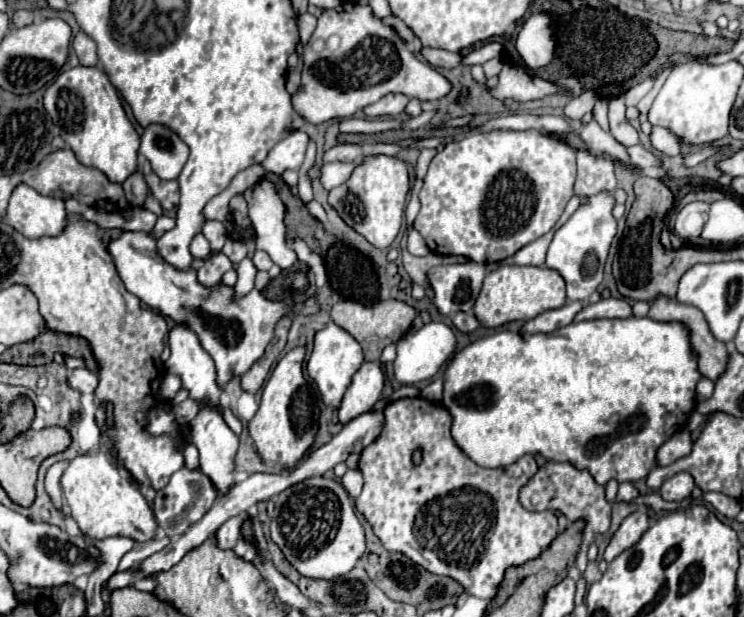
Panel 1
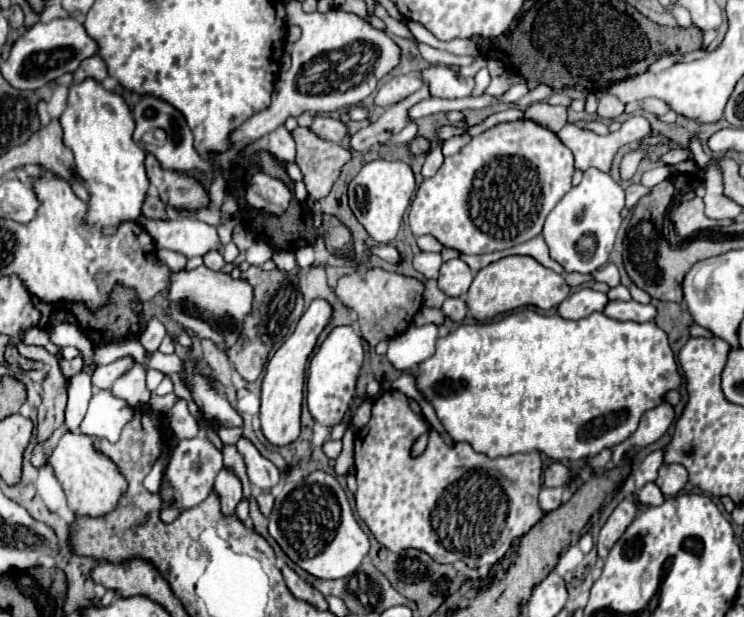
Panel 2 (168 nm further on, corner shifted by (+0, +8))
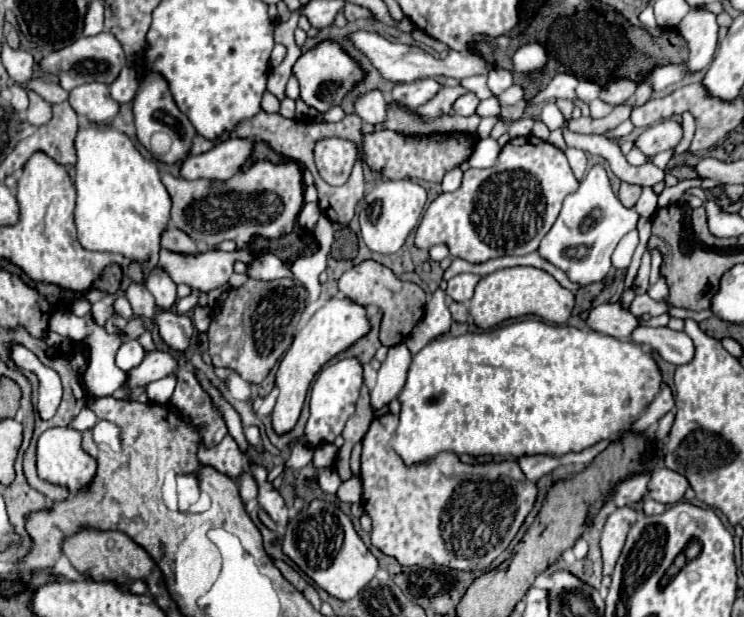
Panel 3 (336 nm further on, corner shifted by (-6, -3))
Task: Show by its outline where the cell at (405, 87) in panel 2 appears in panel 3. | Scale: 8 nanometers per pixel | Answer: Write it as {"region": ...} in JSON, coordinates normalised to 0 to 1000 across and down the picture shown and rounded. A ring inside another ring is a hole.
{"region":[[[579,125],[555,131],[555,135],[534,135],[528,141],[528,167],[534,167],[536,173],[558,177],[574,167],[590,147],[590,141],[593,138]]]}

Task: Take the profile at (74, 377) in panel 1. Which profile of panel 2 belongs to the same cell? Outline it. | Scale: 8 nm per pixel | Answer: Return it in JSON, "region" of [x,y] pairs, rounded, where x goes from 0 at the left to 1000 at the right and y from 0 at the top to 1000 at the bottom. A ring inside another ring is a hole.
{"region":[[[168,577],[168,580],[160,580],[160,583],[144,590],[144,593],[133,593],[130,603],[125,606],[125,626],[128,626],[128,629],[149,629],[149,622],[152,622],[160,609],[171,606],[181,590],[184,590],[184,587],[181,587],[176,577]]]}

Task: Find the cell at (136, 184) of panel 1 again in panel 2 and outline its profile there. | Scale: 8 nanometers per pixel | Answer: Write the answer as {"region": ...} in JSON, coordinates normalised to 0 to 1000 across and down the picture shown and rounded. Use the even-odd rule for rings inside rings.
{"region":[[[200,308],[200,318],[192,331],[192,350],[203,353],[203,357],[227,357],[227,350],[222,344],[222,331],[216,327],[216,321],[211,318],[208,308]]]}

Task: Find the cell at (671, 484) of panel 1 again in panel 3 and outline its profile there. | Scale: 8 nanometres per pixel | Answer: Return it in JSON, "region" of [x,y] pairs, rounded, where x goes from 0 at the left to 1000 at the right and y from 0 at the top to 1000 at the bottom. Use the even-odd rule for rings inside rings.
{"region":[[[888,760],[883,767],[878,767],[875,780],[872,780],[872,806],[894,815],[894,818],[905,818],[918,812],[918,802],[923,796],[926,783],[918,770],[902,763],[902,760]]]}

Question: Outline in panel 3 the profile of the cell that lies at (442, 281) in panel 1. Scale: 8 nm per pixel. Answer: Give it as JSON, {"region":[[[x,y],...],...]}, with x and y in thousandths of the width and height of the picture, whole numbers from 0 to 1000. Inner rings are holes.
{"region":[[[620,442],[620,446],[612,446],[601,455],[601,468],[598,475],[609,485],[609,488],[617,488],[617,491],[628,491],[633,481],[636,481],[636,472],[644,459],[644,446],[638,442]]]}

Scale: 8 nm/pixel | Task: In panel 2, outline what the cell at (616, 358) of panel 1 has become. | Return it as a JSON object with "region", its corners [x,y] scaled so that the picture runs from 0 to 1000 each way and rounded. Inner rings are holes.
{"region":[[[700,502],[700,506],[684,509],[673,519],[665,519],[660,525],[657,522],[655,525],[620,525],[614,535],[587,548],[587,571],[577,583],[560,590],[555,609],[558,609],[558,629],[582,658],[595,694],[603,700],[603,707],[612,716],[628,716],[636,723],[638,733],[649,733],[657,742],[724,729],[743,746],[767,746],[767,749],[800,739],[810,726],[819,726],[824,720],[837,716],[845,703],[851,703],[856,697],[862,674],[870,665],[875,665],[891,652],[891,639],[897,632],[902,632],[902,629],[910,632],[918,622],[918,613],[913,606],[913,593],[910,593],[907,577],[899,564],[897,541],[888,532],[883,532],[880,522],[867,522],[867,525],[832,522],[832,519],[816,515],[808,506],[800,506],[784,519],[759,519],[754,512],[730,512],[730,509],[722,509],[716,502]]]}

